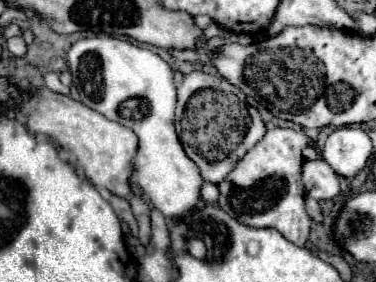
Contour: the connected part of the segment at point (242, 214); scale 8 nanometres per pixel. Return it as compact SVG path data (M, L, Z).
M288 127L266 131L266 135L236 163L226 181L218 183L218 207L244 225L272 227L290 243L304 247L312 223L304 207L304 185L300 179L300 167L304 159L302 147L306 145L312 145L312 139L308 139L302 131Z

